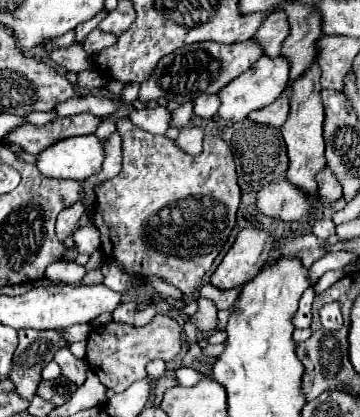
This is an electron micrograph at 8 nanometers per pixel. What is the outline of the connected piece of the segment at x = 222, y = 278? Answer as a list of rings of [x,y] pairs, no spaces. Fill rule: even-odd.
[[[256,228],[240,230],[236,242],[220,262],[218,270],[212,274],[210,282],[222,290],[246,284],[268,262],[272,250],[274,238],[270,232]]]

